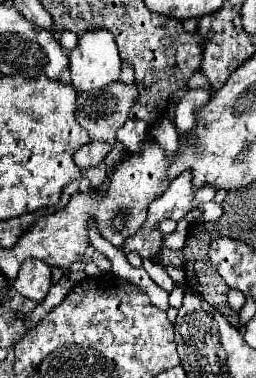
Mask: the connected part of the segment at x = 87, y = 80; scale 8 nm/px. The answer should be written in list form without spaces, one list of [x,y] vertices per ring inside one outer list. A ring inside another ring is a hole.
[[[108,30],[86,32],[70,52],[70,76],[78,92],[106,88],[120,80],[120,68],[122,60]]]

